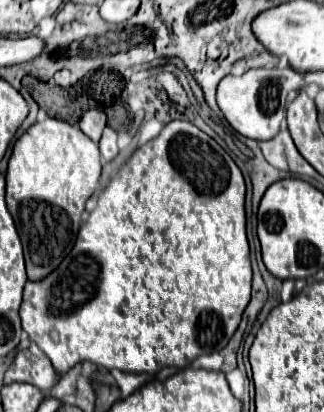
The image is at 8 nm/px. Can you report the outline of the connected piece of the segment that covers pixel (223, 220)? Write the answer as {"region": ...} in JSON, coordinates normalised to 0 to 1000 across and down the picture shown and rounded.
{"region":[[[528,294],[503,308],[485,337],[448,347],[429,357],[410,381],[373,405],[361,430],[330,449],[330,459],[306,473],[299,502],[275,517],[269,536],[244,556],[238,590],[213,624],[182,643],[164,667],[151,667],[139,682],[90,682],[77,692],[71,711],[71,740],[65,740],[65,784],[83,803],[90,823],[133,847],[133,857],[157,871],[157,886],[170,905],[207,905],[225,886],[281,876],[293,886],[312,886],[324,896],[367,896],[367,900],[404,900],[404,905],[451,905],[478,910],[512,891],[552,896],[583,891],[596,871],[633,857],[682,852],[707,823],[719,818],[725,799],[738,794],[744,765],[775,726],[775,629],[769,629],[769,590],[762,590],[762,561],[756,561],[756,434],[744,425],[744,410],[725,400],[725,391],[707,381],[707,371],[639,323],[608,313],[583,294]]]}

